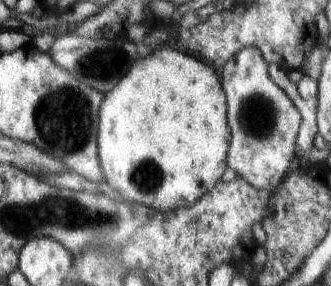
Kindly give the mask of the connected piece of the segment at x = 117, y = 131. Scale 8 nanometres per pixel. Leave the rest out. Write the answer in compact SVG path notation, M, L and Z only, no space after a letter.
M171 47L155 48L145 57L138 56L127 71L127 74L105 94L98 114L98 159L105 175L105 189L111 188L119 192L127 202L137 203L157 212L169 212L179 207L189 208L201 196L209 192L221 180L225 172L226 156L230 147L230 128L226 117L226 94L219 84L219 73L215 74L213 66L193 56L179 52Z

